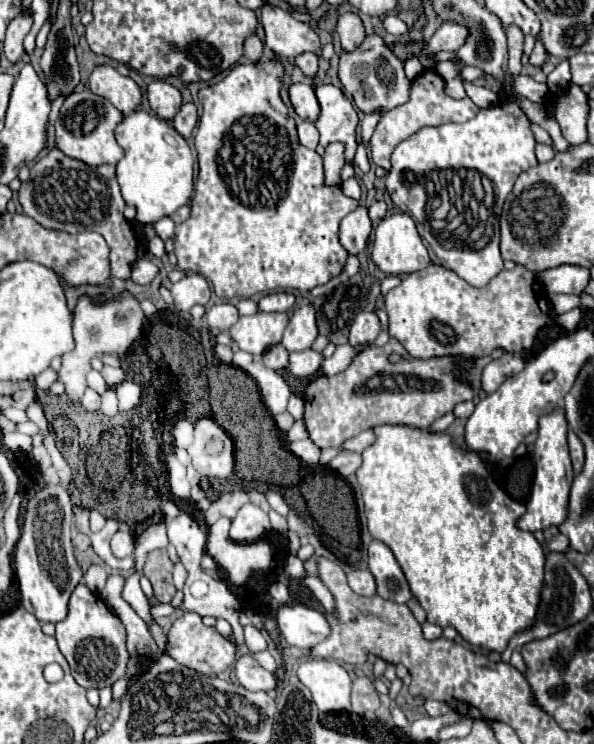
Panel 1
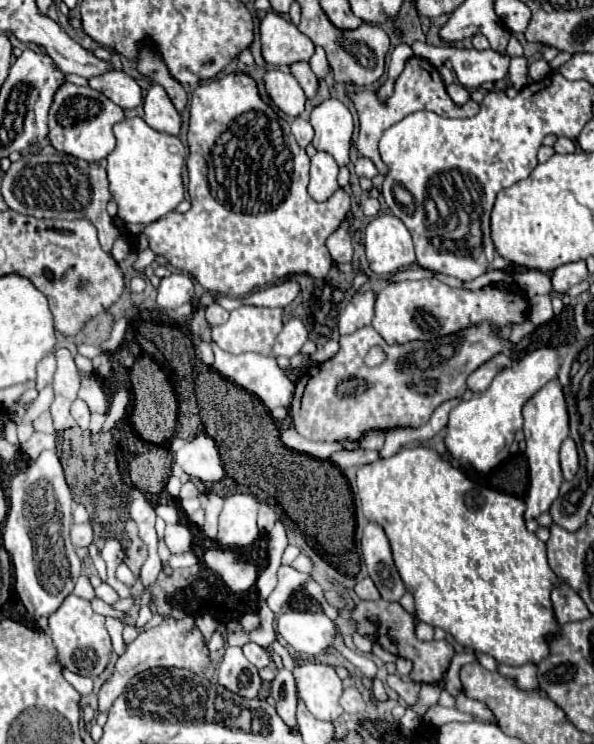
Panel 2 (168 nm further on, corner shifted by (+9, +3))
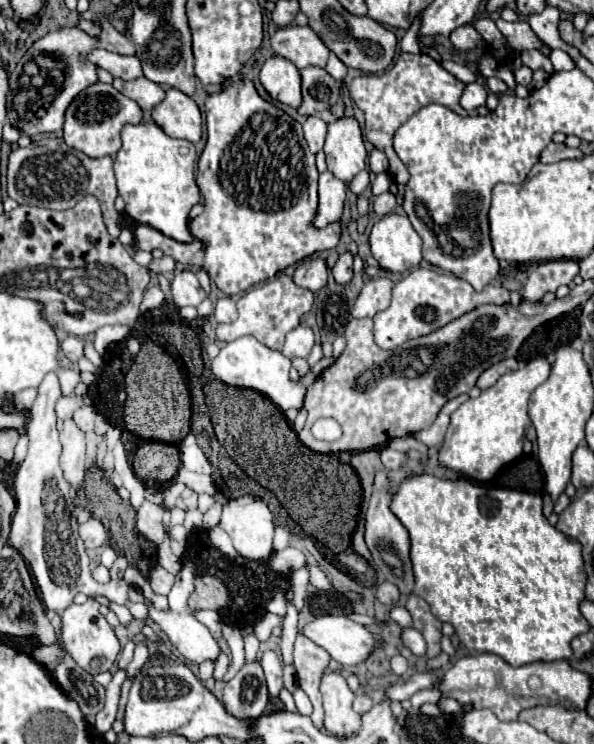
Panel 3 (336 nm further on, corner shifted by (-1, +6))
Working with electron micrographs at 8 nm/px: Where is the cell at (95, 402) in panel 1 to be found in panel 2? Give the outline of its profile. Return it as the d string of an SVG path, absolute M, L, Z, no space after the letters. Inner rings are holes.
M76 399L74 405L72 405L72 417L76 419L76 423L82 427L82 429L88 429L88 423L90 423L90 409L88 405L82 401L82 399Z

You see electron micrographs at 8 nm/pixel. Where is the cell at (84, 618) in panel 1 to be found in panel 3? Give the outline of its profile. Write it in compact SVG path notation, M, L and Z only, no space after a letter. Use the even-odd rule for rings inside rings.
M86 600L84 604L72 604L62 612L62 642L68 654L74 658L74 662L90 672L92 676L106 672L114 666L116 656L120 652L118 638L112 630L112 626L106 622L104 616L98 612L100 604L94 600Z

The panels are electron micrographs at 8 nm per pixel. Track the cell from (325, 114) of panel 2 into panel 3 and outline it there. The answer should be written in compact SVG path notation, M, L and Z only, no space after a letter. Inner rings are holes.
M340 118L328 124L324 144L328 170L346 186L366 168L366 148L356 118Z

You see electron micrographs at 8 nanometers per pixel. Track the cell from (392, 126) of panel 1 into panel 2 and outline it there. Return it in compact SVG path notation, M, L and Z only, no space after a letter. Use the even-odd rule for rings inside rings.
M420 57L408 59L402 75L396 81L396 87L394 87L392 97L384 105L376 99L374 91L354 93L352 101L354 101L356 111L358 111L358 117L360 117L360 135L358 135L358 141L356 141L358 153L364 155L364 157L368 157L368 159L372 159L380 175L386 175L388 169L386 169L384 161L380 159L378 141L380 141L380 137L382 137L382 133L386 129L390 129L392 125L396 125L398 121L402 121L404 117L408 117L410 113L416 113L416 111L432 111L432 113L436 113L440 117L474 117L474 113L478 113L478 103L474 103L474 101L468 101L466 105L456 105L448 97L446 87L444 87L444 81L442 81L438 69L430 61L420 59Z

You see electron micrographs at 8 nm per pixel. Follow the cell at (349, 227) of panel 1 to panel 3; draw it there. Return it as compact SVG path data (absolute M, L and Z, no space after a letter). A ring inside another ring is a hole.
M344 252L336 266L332 268L332 276L338 284L348 284L352 280L352 254L350 252Z

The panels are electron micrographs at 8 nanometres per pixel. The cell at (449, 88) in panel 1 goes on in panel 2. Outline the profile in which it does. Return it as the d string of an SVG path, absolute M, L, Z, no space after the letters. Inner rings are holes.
M458 83L448 85L446 91L448 91L448 95L452 97L452 101L458 103L458 105L462 105L462 103L466 103L466 101L470 99L470 93L466 91L466 87L462 87L462 85L458 85Z

